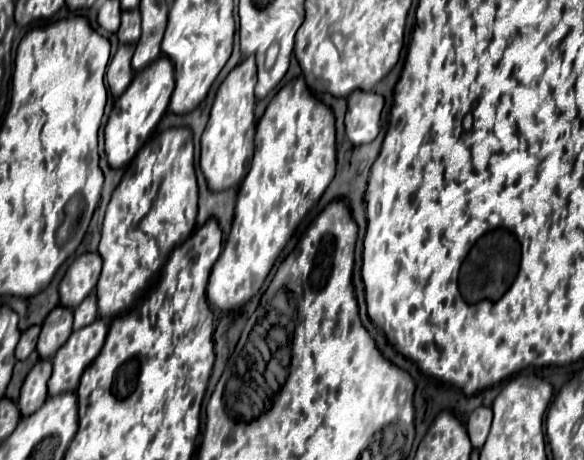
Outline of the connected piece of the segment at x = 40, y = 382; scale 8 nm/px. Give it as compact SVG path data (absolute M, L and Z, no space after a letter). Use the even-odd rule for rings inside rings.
M40 360L30 374L26 376L22 388L20 388L20 400L18 400L18 408L22 416L30 416L34 414L48 398L46 394L46 382L52 374L52 362L50 360Z

